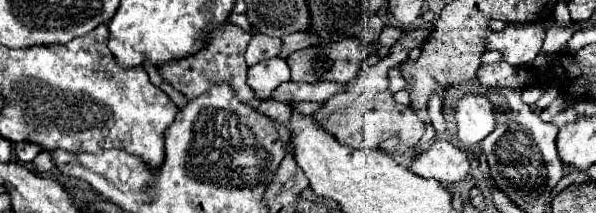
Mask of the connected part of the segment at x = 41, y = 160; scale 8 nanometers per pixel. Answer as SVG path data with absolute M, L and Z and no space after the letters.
M44 150L44 152L40 152L40 154L34 158L34 162L32 162L32 164L34 164L34 170L36 170L36 172L42 172L42 174L44 174L44 172L50 172L50 170L54 168L52 154L50 154L50 152L46 152L46 150Z

